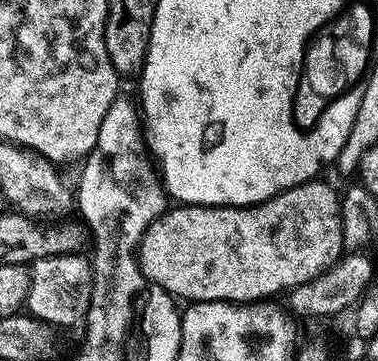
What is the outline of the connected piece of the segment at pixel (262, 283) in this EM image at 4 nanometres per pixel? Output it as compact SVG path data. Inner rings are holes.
M322 179L306 181L303 185L297 185L293 189L288 189L269 201L264 201L258 205L242 207L240 205L182 205L166 208L161 216L157 217L149 225L144 226L141 237L141 246L135 249L137 264L141 266L141 274L146 279L153 281L163 291L167 291L170 297L180 299L185 303L195 301L235 301L238 303L256 303L266 299L276 298L276 293L280 289L291 291L297 285L307 283L311 279L318 277L320 273L326 273L333 268L343 256L345 240L343 239L343 227L341 226L341 202L339 193L336 193L327 182Z

